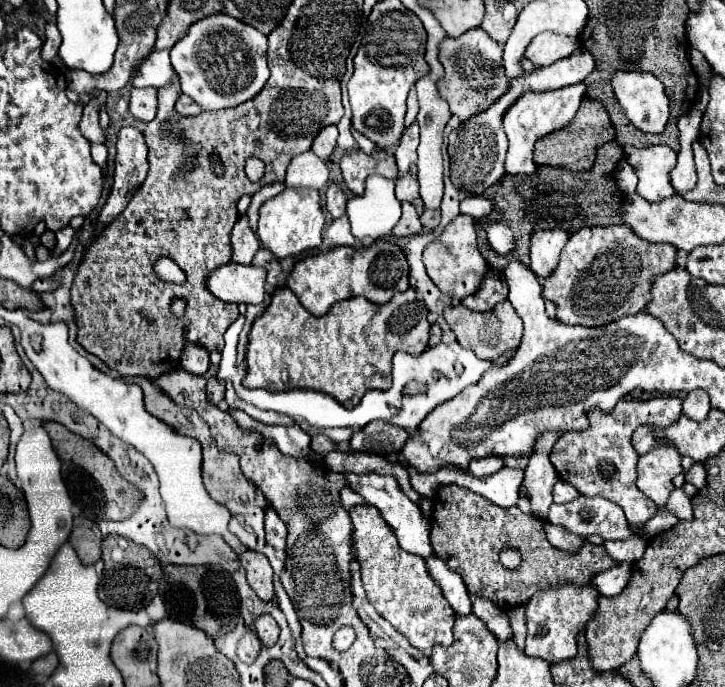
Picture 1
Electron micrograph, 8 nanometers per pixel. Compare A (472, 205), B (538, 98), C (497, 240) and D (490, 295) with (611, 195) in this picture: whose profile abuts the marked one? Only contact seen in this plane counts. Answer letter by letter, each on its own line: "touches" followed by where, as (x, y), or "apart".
A: touches (492, 205)
B: touches (522, 173)
C: touches (492, 246)
D: touches (496, 269)

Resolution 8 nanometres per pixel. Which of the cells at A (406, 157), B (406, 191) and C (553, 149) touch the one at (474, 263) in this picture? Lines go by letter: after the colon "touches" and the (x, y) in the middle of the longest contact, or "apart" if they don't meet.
A: apart
B: apart
C: apart

